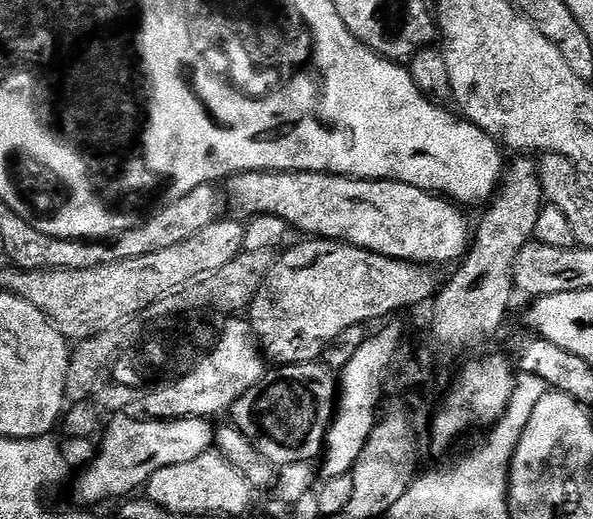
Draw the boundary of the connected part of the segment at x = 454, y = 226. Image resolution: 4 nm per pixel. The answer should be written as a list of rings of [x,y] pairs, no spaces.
[[[245,171],[233,175],[225,187],[225,198],[230,198],[230,207],[235,211],[231,212],[243,220],[275,215],[286,223],[287,228],[303,231],[303,236],[351,243],[354,247],[389,259],[401,259],[404,263],[454,265],[466,255],[472,242],[471,228],[466,228],[465,217],[451,200],[395,179],[353,179],[350,175],[330,175],[326,171]]]

